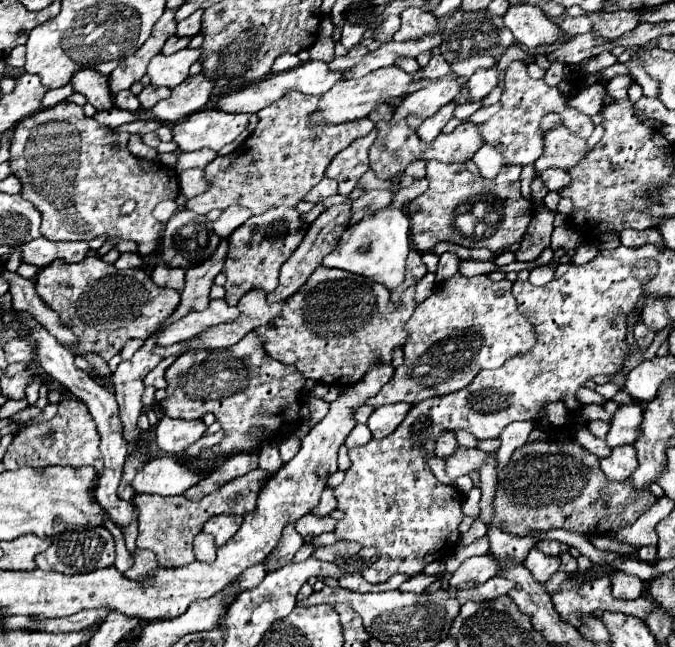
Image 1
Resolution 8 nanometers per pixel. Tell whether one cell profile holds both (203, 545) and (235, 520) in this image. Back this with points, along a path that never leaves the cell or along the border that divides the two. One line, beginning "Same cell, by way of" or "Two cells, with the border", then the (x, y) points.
Two cells, with the border (202, 530), (205, 533), (210, 533), (215, 536), (215, 541), (218, 548)

